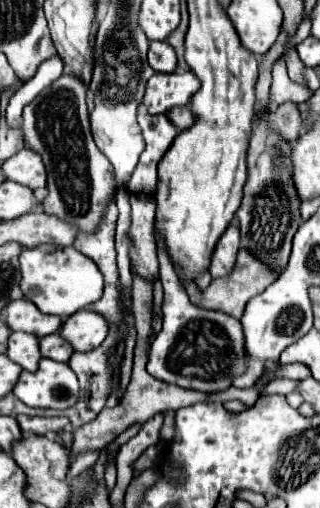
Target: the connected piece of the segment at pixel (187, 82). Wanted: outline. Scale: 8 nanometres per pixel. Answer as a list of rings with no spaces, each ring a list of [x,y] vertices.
[[[156,72],[146,84],[144,104],[148,106],[150,114],[164,114],[174,106],[186,106],[198,88],[200,80],[194,76],[194,72]]]

